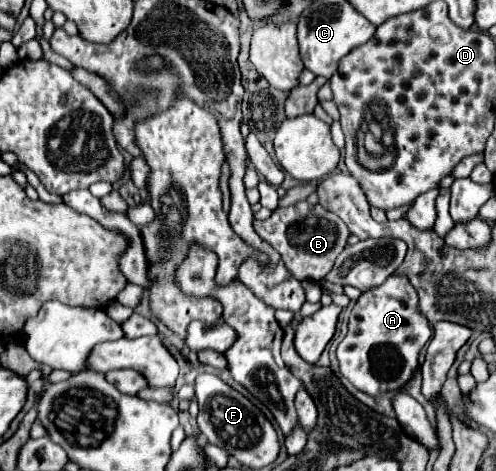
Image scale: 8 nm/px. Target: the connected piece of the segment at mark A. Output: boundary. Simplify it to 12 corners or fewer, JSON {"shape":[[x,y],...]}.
{"shape":[[405,277],[365,291],[337,347],[363,393],[397,391],[431,327]]}

